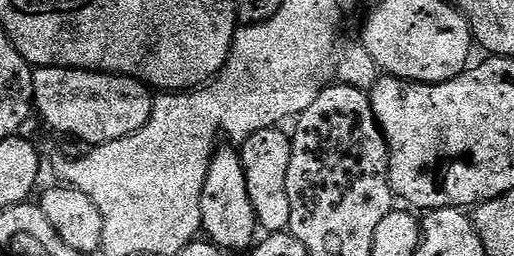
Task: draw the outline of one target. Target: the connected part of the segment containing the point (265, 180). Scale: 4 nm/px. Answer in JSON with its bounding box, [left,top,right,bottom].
[241,126,291,234]

